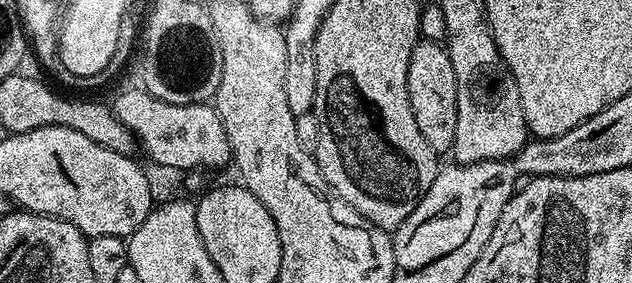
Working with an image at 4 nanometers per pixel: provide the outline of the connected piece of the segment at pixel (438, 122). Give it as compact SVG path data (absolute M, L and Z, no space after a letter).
M424 38L412 47L408 89L410 106L414 110L414 122L418 122L422 138L426 138L426 142L430 142L430 146L438 154L447 153L454 142L454 130L458 130L458 106L454 66L443 43Z

